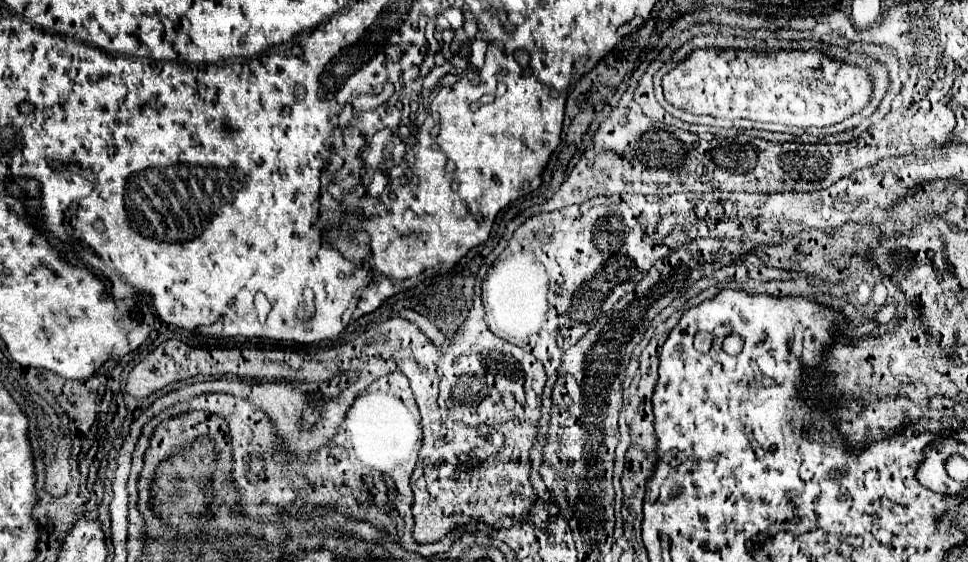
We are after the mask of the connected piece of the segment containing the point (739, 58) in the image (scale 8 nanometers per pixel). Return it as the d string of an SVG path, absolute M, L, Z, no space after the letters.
M696 49L664 81L666 99L688 113L750 119L796 127L826 127L844 121L872 97L868 73L828 59L822 51L720 51Z

